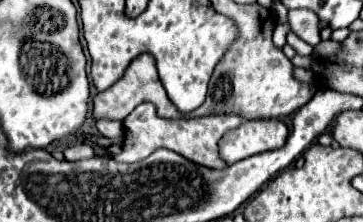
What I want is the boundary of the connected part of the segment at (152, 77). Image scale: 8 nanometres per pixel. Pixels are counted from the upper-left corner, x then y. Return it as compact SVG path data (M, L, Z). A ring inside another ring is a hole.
M144 53L140 57L136 57L126 73L122 75L120 81L116 81L110 89L98 93L94 99L92 99L92 117L98 121L98 119L114 119L114 121L124 121L140 103L144 101L150 101L156 105L158 109L158 115L160 117L166 117L166 119L178 119L178 117L184 117L174 104L170 103L168 95L164 95L164 87L159 79L156 63L154 63L154 57L150 53Z

